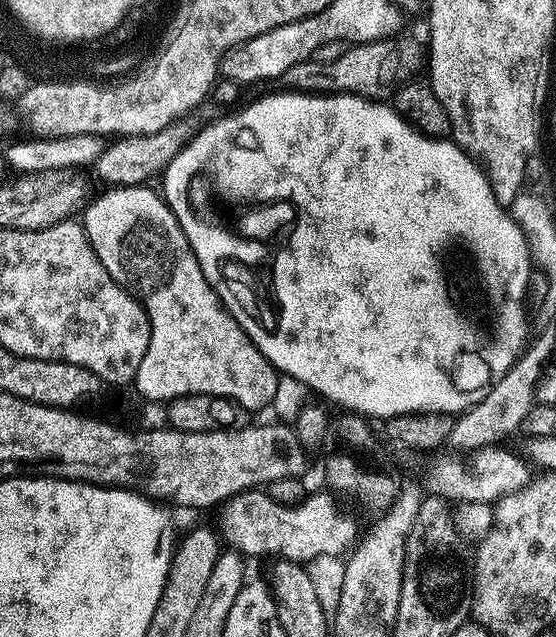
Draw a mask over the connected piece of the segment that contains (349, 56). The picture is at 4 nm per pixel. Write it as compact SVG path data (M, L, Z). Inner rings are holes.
M387 37L371 43L355 43L347 46L346 52L331 63L317 63L312 58L297 63L284 73L280 80L294 93L307 95L358 95L371 101L386 101L405 83L411 82L418 70L424 67L424 47L402 37Z

